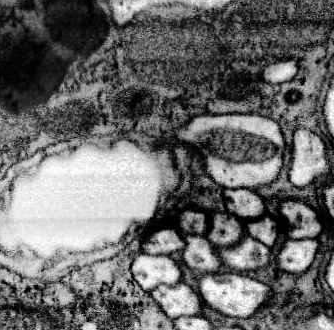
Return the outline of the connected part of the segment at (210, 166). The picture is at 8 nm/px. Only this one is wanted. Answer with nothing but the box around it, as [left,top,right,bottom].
[175,114,285,188]

